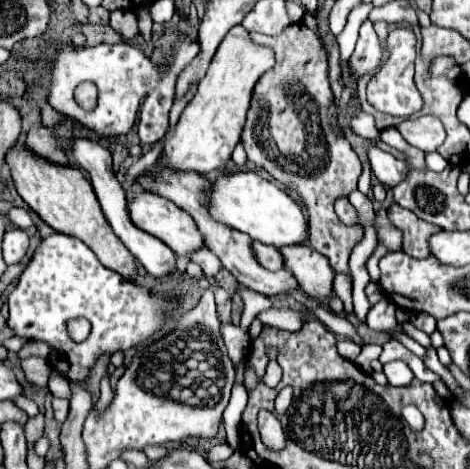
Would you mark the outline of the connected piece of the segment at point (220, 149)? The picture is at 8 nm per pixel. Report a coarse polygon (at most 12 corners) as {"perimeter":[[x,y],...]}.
{"perimeter":[[234,26],[164,142],[176,170],[224,170],[274,50]]}

